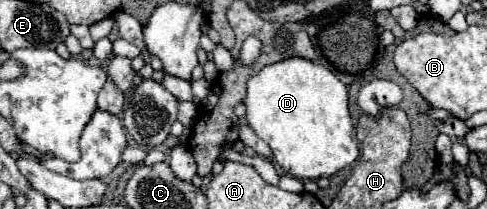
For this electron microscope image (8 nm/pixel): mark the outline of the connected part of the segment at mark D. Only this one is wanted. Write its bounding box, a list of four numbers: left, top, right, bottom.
[244,57,360,179]

